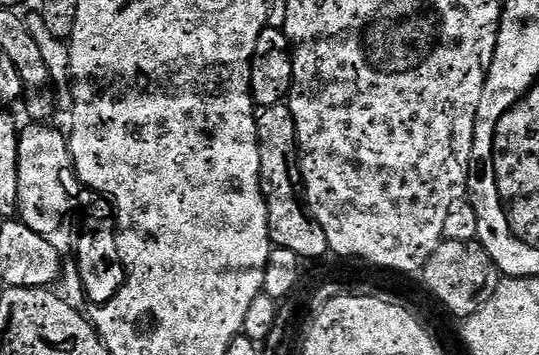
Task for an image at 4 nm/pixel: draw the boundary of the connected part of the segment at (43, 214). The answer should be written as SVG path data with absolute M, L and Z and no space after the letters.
M30 125L18 137L18 164L20 165L20 197L18 198L18 215L20 222L28 225L38 235L53 236L53 231L62 227L62 222L70 215L70 206L80 192L78 176L74 173L74 161L70 157L70 144L67 136L62 135L53 125Z

